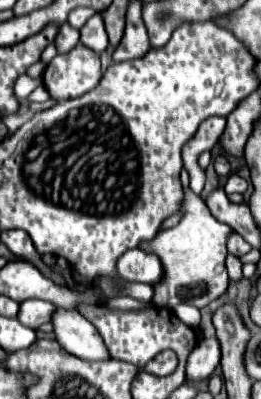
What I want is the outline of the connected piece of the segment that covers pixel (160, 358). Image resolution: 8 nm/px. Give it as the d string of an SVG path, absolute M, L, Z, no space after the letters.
M164 351L160 355L156 355L156 359L152 359L148 365L146 365L146 371L154 373L154 375L170 375L174 369L176 369L176 353L172 351Z

